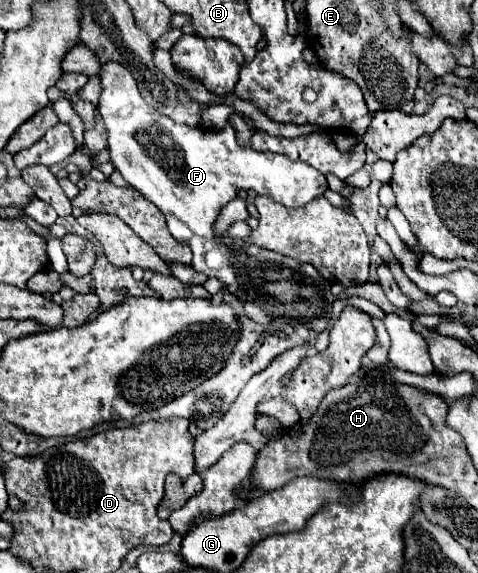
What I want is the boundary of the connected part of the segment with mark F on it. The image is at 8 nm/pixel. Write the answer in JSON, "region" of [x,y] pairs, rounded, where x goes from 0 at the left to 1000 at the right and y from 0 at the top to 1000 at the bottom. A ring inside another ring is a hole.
{"region":[[[211,108],[207,122],[211,171],[207,199],[224,220],[232,286],[253,300],[266,321],[291,332],[349,380],[349,398],[374,422],[391,422],[404,440],[400,464],[462,489],[513,531],[513,545],[533,562],[609,551],[634,569],[663,579],[684,572],[701,517],[680,489],[651,461],[626,461],[579,440],[542,433],[517,419],[525,398],[492,387],[467,415],[450,415],[446,387],[458,366],[508,328],[529,328],[546,342],[563,342],[600,363],[626,363],[684,332],[680,307],[638,283],[609,283],[596,269],[538,265],[508,258],[492,244],[492,227],[475,216],[467,227],[425,227],[370,216],[312,185],[287,157],[287,143],[270,122],[245,108]],[[517,503],[546,503],[546,517],[517,517]]]}

